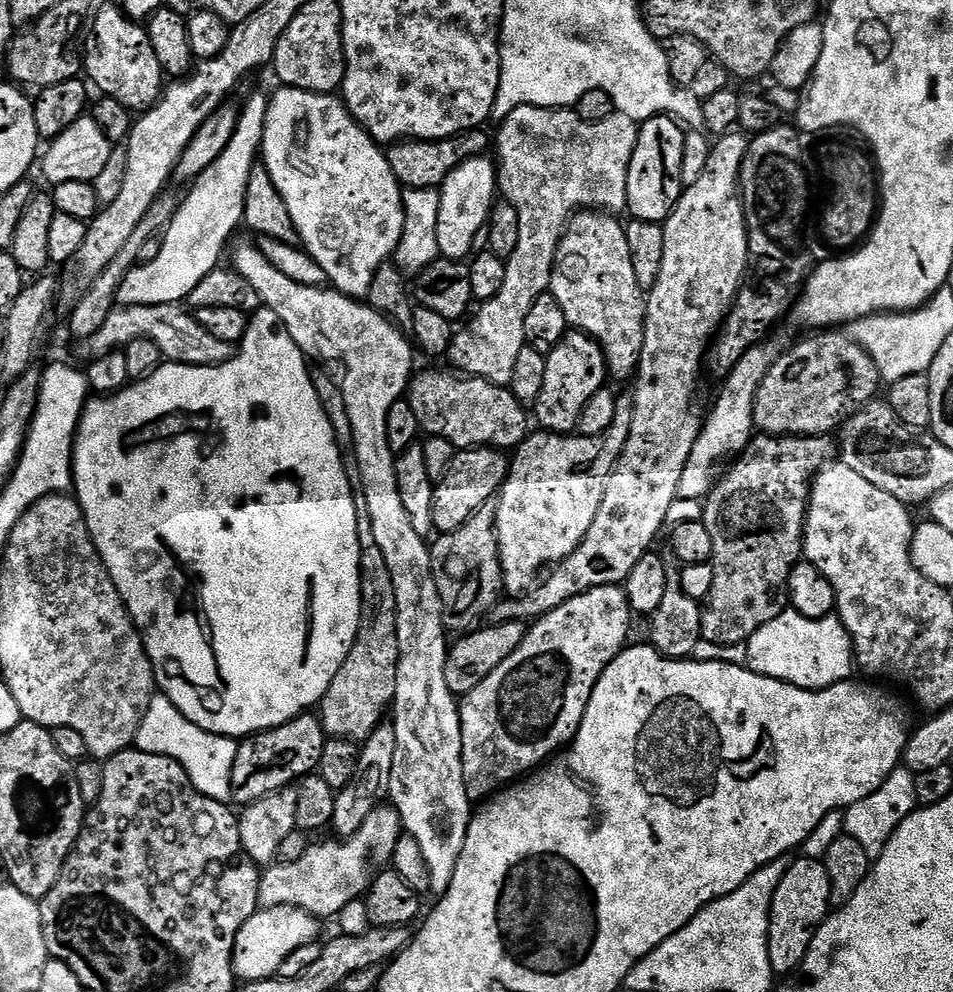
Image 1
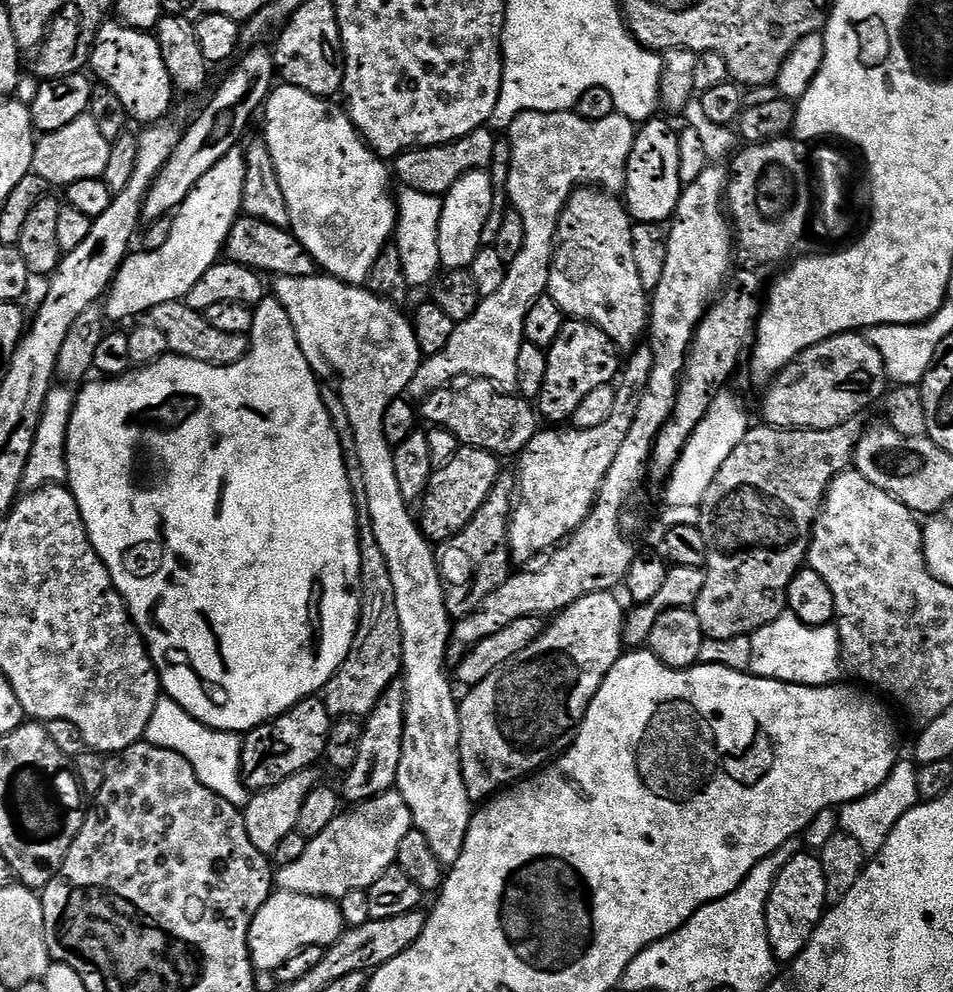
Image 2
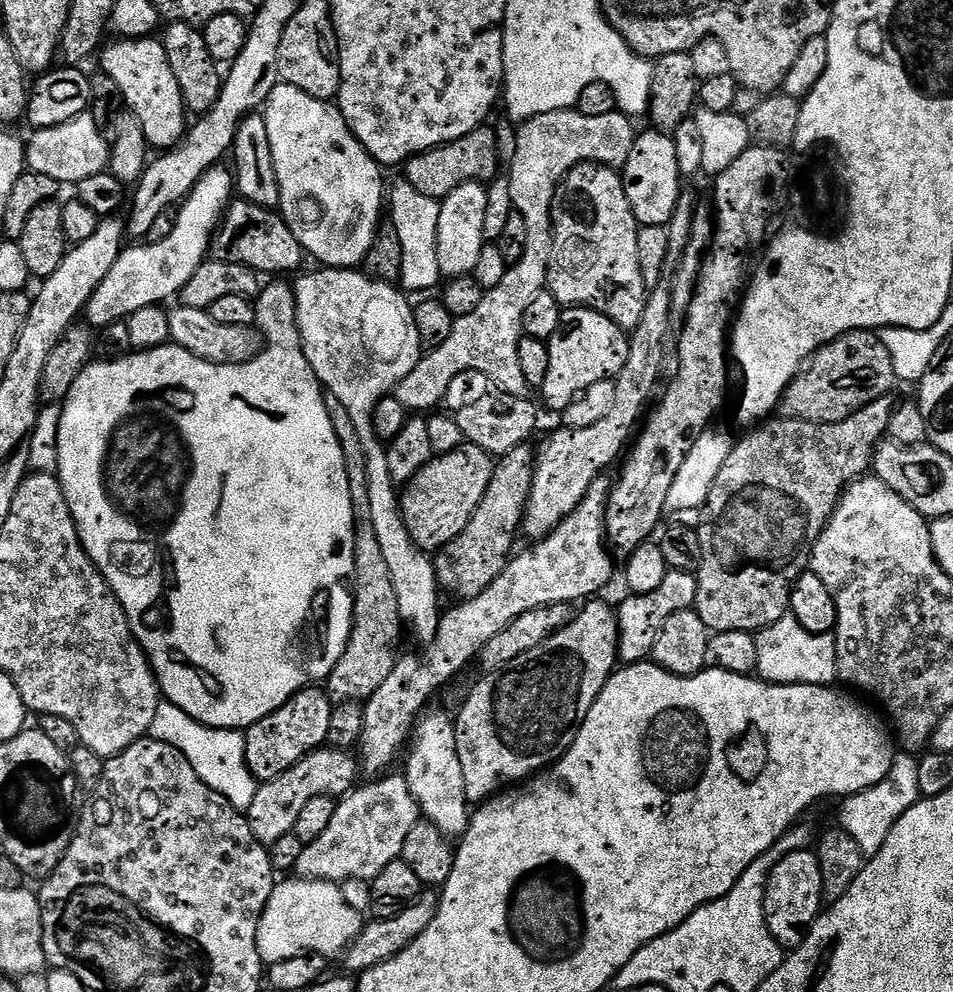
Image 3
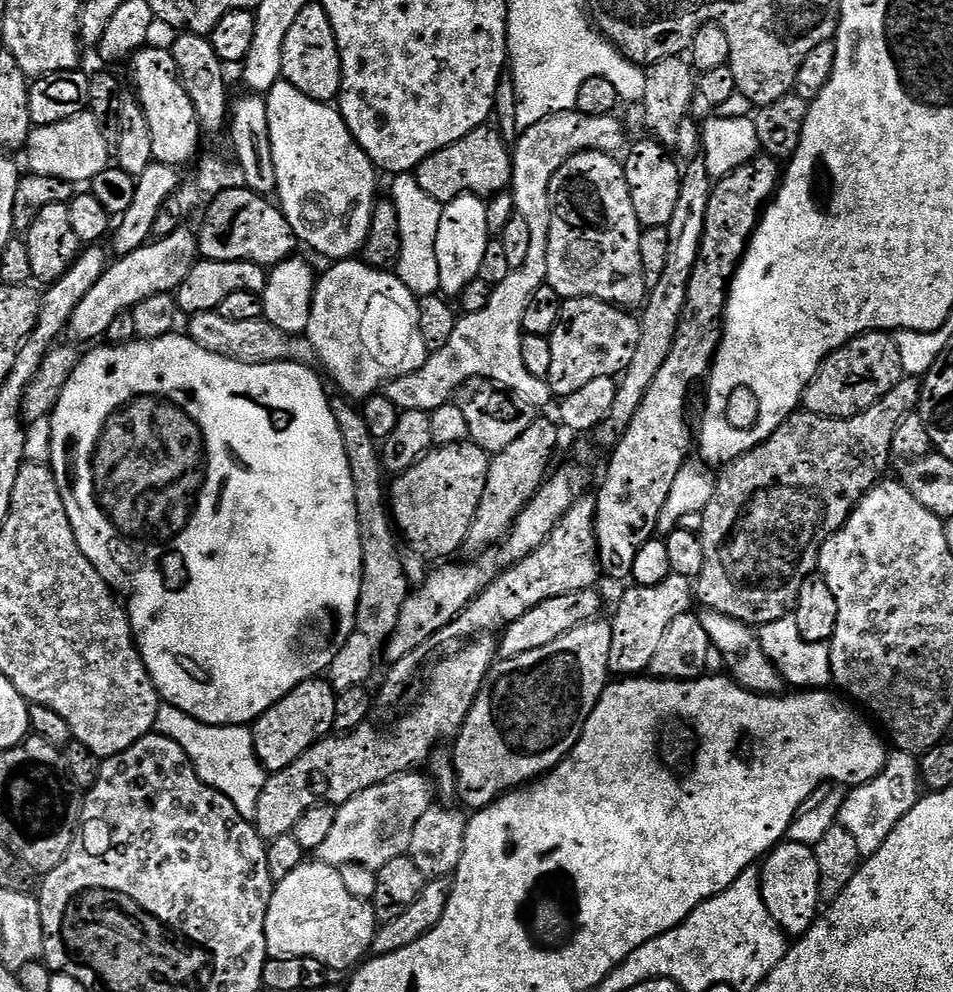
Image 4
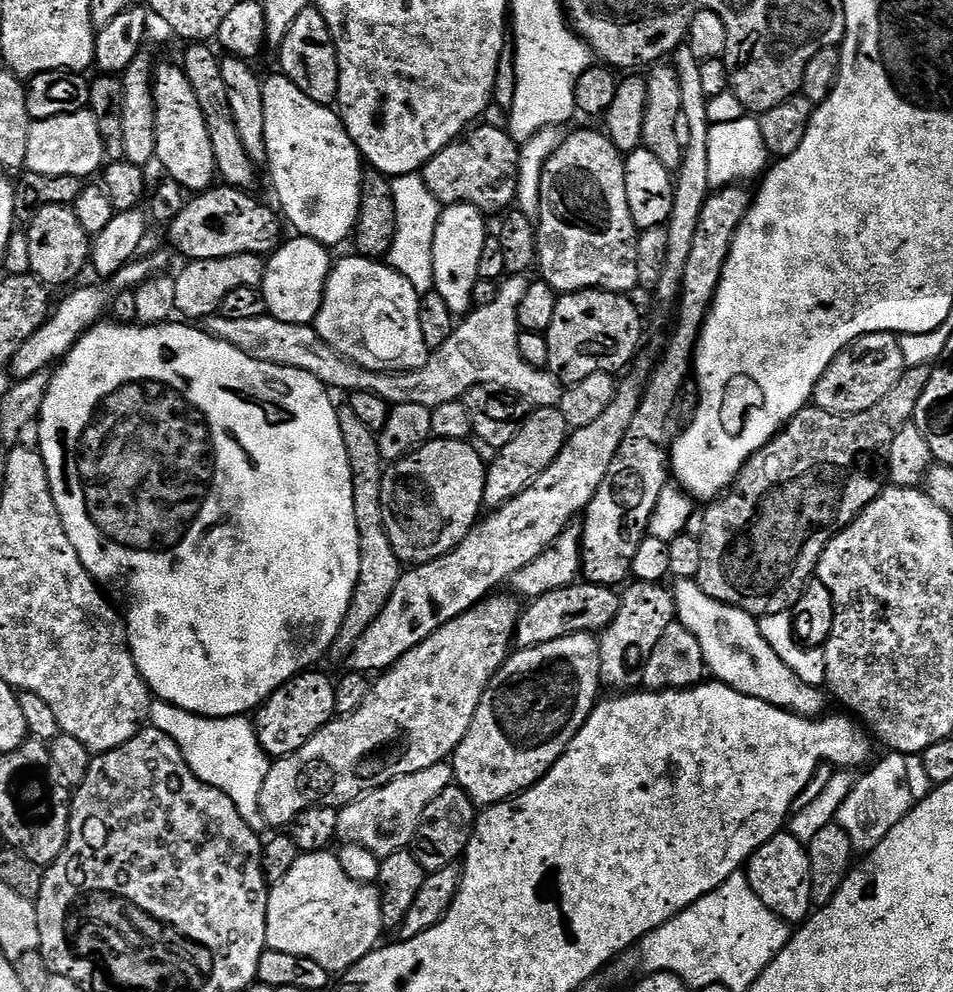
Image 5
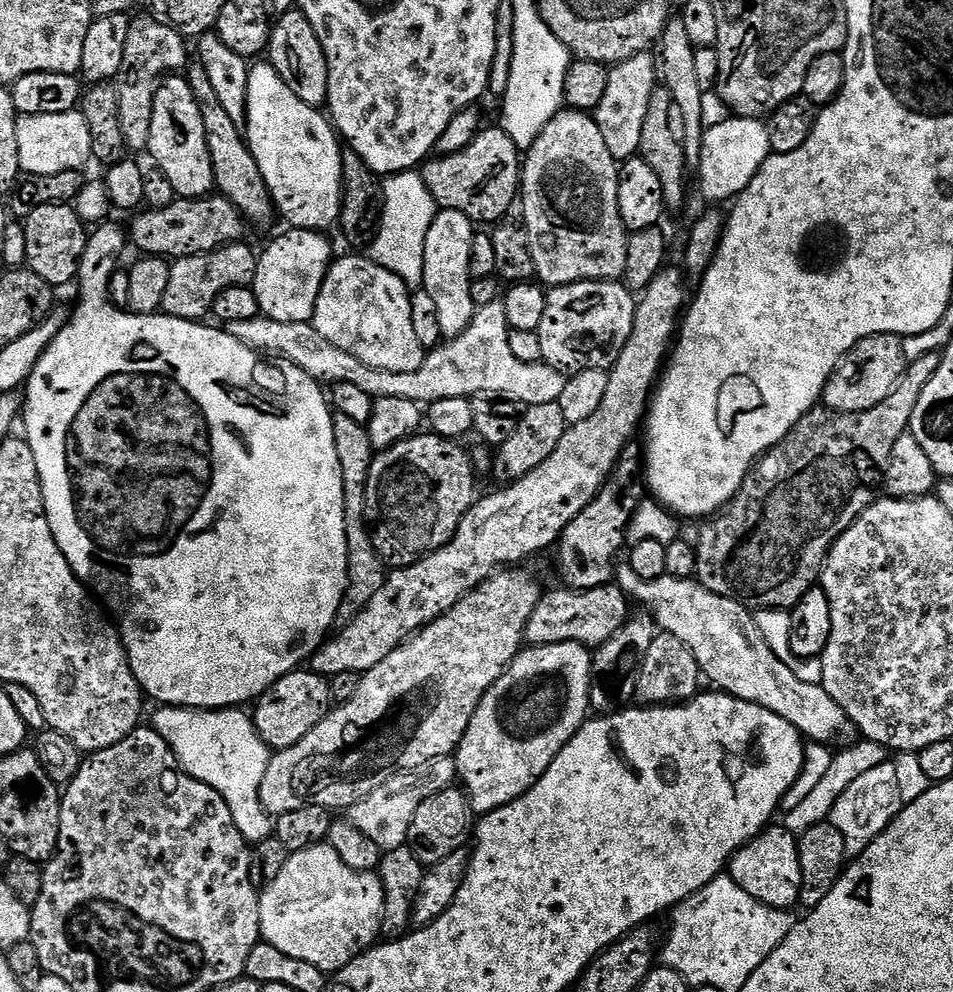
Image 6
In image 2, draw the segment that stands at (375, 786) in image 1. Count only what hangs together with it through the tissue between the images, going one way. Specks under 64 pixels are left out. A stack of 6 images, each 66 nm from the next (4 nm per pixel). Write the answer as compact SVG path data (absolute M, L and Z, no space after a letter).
M400 686L387 688L374 710L362 724L362 742L358 746L358 759L343 777L342 796L349 805L361 804L383 792L391 792L396 786L398 762L402 760L404 741L404 689Z

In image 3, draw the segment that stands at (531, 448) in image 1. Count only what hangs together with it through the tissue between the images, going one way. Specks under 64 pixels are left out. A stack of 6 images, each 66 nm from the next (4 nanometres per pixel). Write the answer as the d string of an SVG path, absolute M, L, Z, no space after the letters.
M662 282L649 291L648 304L644 308L642 318L638 326L631 329L630 358L626 358L626 366L614 378L616 389L614 390L614 407L611 408L610 414L606 414L602 422L594 422L594 426L561 427L560 432L554 433L549 438L548 445L542 450L539 449L534 482L530 490L528 507L524 510L522 525L523 535L528 535L529 541L535 542L549 536L582 502L582 498L588 493L595 480L605 475L609 471L607 468L616 459L619 461L622 453L629 447L657 391L656 383L660 380L664 359L667 356L669 359L670 356L668 335L672 332L672 316L674 317L672 289L667 283Z

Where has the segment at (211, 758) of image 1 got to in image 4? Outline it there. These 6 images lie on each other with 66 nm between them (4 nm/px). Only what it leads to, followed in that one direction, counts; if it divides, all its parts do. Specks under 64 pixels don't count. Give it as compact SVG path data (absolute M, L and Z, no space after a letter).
M167 702L159 706L161 708L157 710L156 716L154 712L155 731L182 746L182 750L188 755L189 764L196 769L202 783L217 788L223 796L230 798L241 816L251 817L255 813L256 802L266 779L266 769L256 756L251 731L238 724L204 724Z

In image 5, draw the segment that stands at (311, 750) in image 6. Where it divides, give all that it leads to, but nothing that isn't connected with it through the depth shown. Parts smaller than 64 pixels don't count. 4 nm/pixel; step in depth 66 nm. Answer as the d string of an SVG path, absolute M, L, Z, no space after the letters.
M500 594L489 595L487 598L481 600L479 604L469 608L467 612L463 612L458 618L451 620L449 624L444 624L434 634L430 634L430 638L426 638L421 644L414 646L408 651L397 664L393 664L383 674L377 675L374 683L371 685L368 696L348 716L334 718L326 727L318 730L318 734L314 734L314 738L310 738L306 742L306 746L302 746L294 754L279 757L269 767L266 778L264 779L264 785L260 791L260 801L258 803L259 819L264 819L270 827L276 828L272 830L280 830L291 824L292 819L307 808L330 808L336 810L345 802L357 800L365 792L372 792L375 788L381 788L384 784L389 784L391 780L398 779L399 776L409 776L418 770L426 770L435 764L445 763L451 757L452 753L456 751L456 747L460 745L462 738L466 734L466 730L470 726L472 715L476 709L476 703L480 701L480 696L484 693L484 689L492 681L492 674L504 665L505 660L510 655L510 645L514 640L516 622L520 618L522 608L521 605L518 606L515 604L517 601L511 595L509 595L510 597L496 595Z

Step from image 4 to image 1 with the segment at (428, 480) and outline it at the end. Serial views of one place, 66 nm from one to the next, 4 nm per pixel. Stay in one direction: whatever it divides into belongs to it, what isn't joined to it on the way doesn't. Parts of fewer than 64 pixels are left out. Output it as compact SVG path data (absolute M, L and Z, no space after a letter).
M470 448L455 453L448 471L440 477L434 494L434 526L443 534L458 530L478 506L489 503L499 493L500 485L508 477L510 460L503 451L494 448Z

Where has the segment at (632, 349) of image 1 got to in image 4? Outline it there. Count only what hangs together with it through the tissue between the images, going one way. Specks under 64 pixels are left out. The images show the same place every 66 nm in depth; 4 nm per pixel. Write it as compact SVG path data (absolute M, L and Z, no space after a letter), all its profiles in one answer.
M576 152L570 159L565 160L564 164L550 178L548 197L550 198L552 221L548 227L548 249L546 250L547 287L553 288L557 296L564 300L573 300L579 296L589 296L590 298L598 298L607 304L614 304L617 308L625 310L635 309L635 304L637 306L643 305L650 291L650 284L644 275L642 254L640 253L642 225L638 222L638 214L634 214L634 202L630 202L630 186L626 186L626 174L624 173L623 163L615 155L606 152Z

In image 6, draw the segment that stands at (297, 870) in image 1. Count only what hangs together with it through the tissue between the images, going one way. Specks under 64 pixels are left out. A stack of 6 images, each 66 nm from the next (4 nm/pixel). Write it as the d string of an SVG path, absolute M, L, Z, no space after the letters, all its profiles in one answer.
M452 756L434 758L409 772L399 772L382 786L378 786L378 790L374 790L369 796L363 796L352 805L350 822L384 852L405 847L410 834L410 822L414 822L414 813L418 811L418 806L422 806L426 798L453 787L456 779L456 761Z

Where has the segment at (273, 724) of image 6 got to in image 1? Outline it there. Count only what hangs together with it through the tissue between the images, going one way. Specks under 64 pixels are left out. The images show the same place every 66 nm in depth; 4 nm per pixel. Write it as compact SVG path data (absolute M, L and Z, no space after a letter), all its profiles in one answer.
M316 714L296 716L282 726L241 739L234 758L231 803L253 804L313 775L319 769L325 739L324 727Z

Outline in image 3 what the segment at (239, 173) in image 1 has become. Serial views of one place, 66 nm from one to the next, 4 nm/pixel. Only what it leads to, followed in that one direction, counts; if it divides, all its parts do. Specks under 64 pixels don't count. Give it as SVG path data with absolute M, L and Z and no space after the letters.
M224 166L211 168L197 184L191 196L183 201L170 236L157 244L141 243L141 248L125 247L118 262L110 266L110 274L102 278L102 286L90 298L86 320L93 329L104 330L110 325L127 321L138 310L151 304L163 305L190 282L194 270L203 264L210 252L212 237L220 227L234 196L234 176Z

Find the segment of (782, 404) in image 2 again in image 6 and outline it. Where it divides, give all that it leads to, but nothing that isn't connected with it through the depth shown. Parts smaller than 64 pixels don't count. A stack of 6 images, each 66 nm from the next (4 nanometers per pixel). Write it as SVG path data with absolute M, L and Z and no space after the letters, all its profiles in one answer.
M878 334L859 340L840 361L826 382L822 404L834 412L865 412L878 406L904 377L910 361L904 356L904 342L894 334Z

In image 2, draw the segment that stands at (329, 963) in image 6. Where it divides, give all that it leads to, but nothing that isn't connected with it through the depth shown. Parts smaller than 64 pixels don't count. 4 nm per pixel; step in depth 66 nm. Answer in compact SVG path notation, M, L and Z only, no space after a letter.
M273 891L258 910L248 931L248 954L252 958L252 967L260 974L275 973L276 968L282 966L282 962L286 962L286 958L310 946L325 949L329 944L333 944L345 930L346 925L337 901L328 900L325 896Z

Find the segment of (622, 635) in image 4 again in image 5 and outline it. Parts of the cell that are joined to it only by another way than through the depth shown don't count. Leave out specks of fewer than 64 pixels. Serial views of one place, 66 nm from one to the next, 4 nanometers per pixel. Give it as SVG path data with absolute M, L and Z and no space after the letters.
M632 582L619 593L620 605L616 616L599 637L600 682L606 689L628 690L641 683L639 671L644 667L650 650L658 644L666 630L664 615L671 613L674 600L663 583Z

